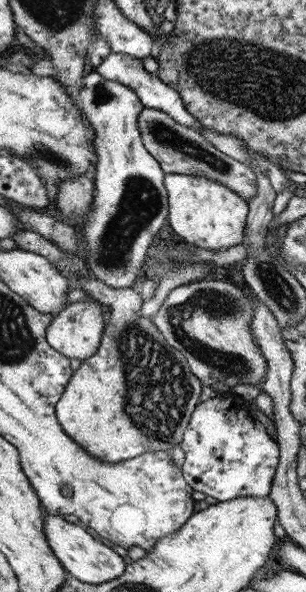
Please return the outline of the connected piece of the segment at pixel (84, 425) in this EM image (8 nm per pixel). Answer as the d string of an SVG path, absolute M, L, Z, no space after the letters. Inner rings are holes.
M74 273L72 276L77 276L76 287L88 294L90 298L97 300L100 304L104 304L110 308L110 315L108 315L108 323L101 334L99 347L91 357L86 357L80 361L79 367L72 372L68 383L60 394L59 400L55 403L55 417L58 425L62 428L62 431L78 444L86 453L89 453L92 457L103 462L118 463L124 461L124 459L130 459L146 453L146 451L167 451L170 452L175 445L179 445L183 436L183 431L188 424L190 415L198 403L198 395L200 395L201 383L197 377L190 371L186 358L182 357L182 353L178 353L176 349L170 348L170 345L166 344L164 337L158 333L156 326L149 319L140 319L138 312L140 312L140 306L142 306L141 295L132 291L130 288L126 289L110 289L106 287L104 283L100 283L96 278L91 276L80 278L80 274Z

